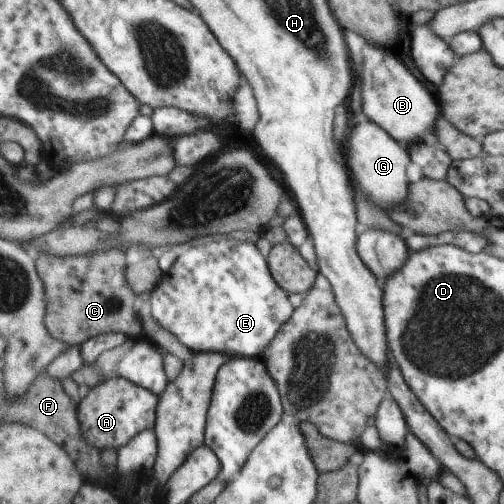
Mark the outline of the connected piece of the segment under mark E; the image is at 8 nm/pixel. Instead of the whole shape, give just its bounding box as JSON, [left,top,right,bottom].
[150,240,296,358]

